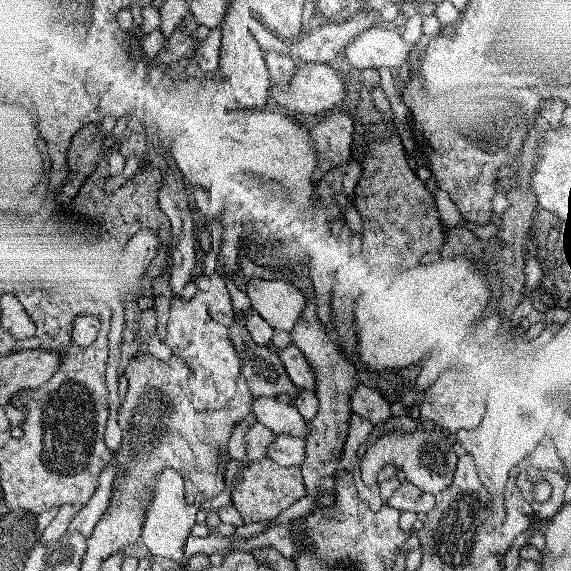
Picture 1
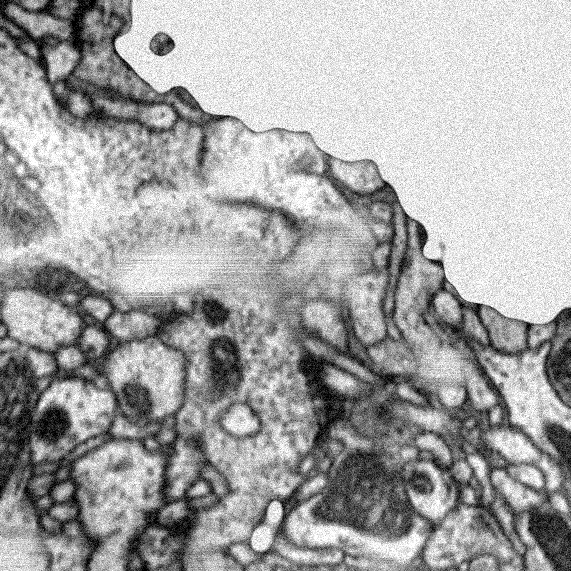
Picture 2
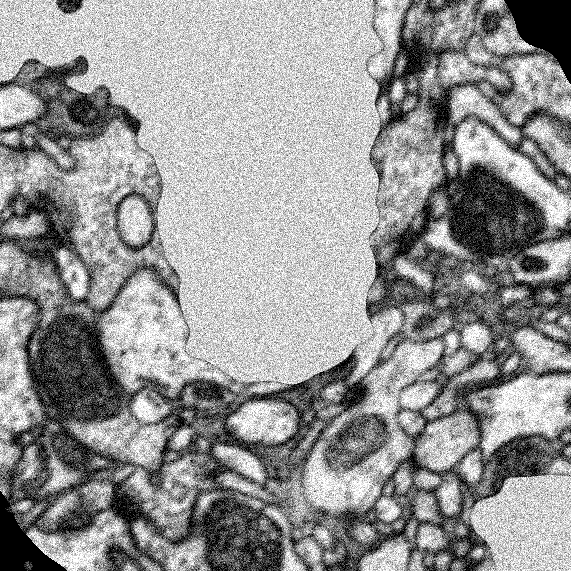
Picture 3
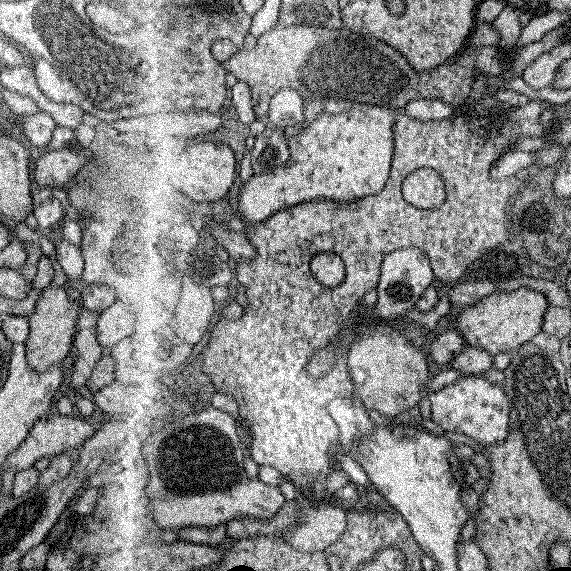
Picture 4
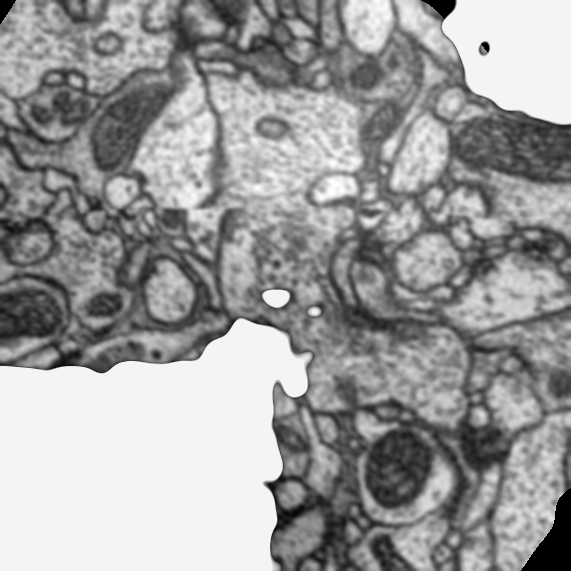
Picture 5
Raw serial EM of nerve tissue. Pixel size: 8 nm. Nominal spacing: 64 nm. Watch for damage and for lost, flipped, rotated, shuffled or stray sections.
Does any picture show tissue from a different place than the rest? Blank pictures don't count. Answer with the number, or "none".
1

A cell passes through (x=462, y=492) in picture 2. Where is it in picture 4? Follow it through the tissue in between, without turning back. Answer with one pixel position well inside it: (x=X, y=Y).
(x=86, y=505)

